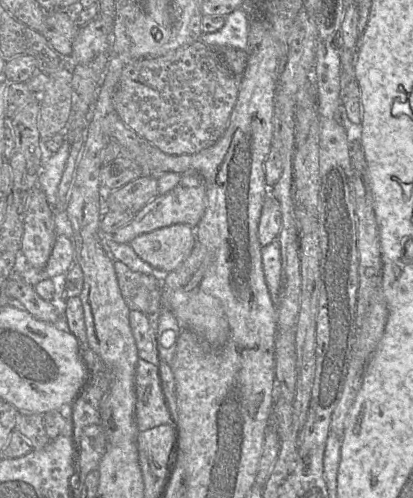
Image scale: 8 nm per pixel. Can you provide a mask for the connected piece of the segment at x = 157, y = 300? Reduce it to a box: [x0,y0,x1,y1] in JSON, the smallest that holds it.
[113,261,161,332]

